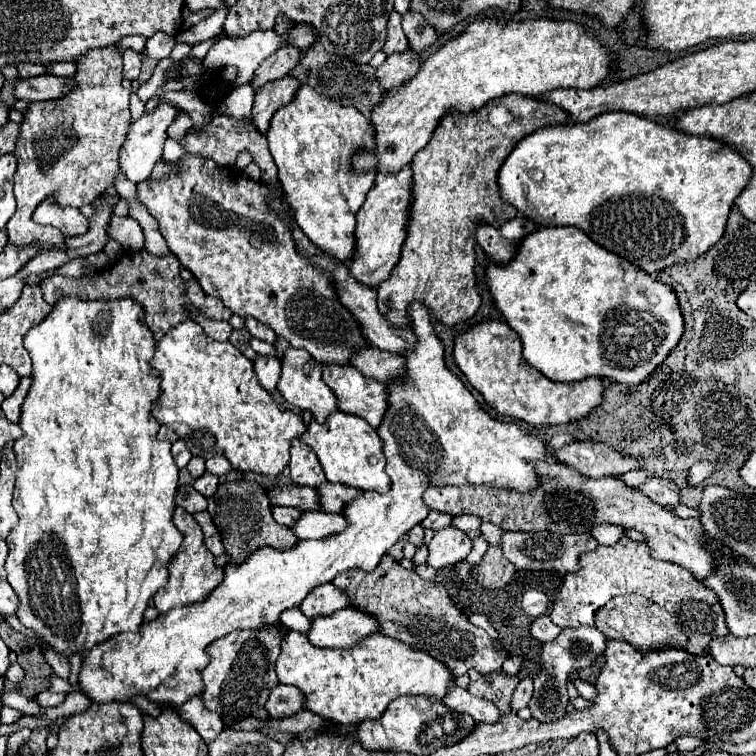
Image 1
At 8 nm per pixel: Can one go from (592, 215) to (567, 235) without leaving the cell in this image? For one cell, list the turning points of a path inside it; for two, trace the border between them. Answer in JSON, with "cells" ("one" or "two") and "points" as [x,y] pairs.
{"cells":"two","points":[[538,226],[575,226],[582,230],[596,244],[625,258],[647,274]]}

